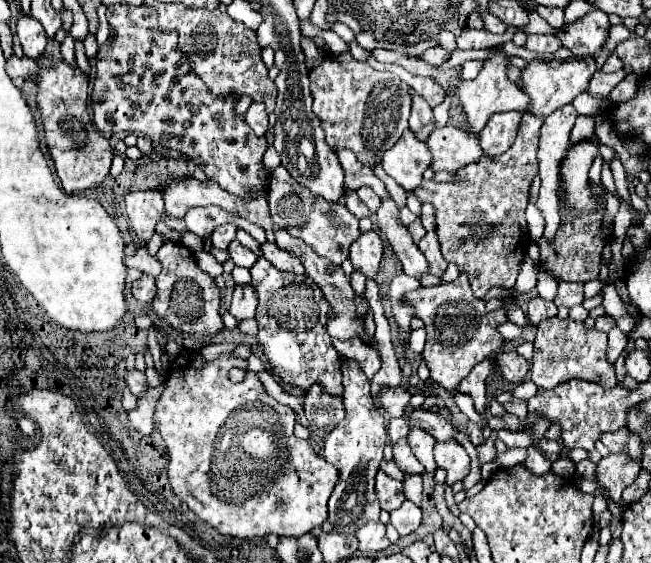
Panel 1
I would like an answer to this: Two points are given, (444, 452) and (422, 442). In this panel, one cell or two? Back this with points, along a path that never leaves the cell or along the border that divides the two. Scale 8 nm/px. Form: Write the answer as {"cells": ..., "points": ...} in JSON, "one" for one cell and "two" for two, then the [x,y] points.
{"cells":"two","points":[[437,442],[433,450],[437,468]]}

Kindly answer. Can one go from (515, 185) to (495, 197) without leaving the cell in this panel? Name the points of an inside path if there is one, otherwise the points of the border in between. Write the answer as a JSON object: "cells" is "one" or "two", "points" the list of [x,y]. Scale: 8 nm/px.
{"cells":"one","points":[[504,190]]}

